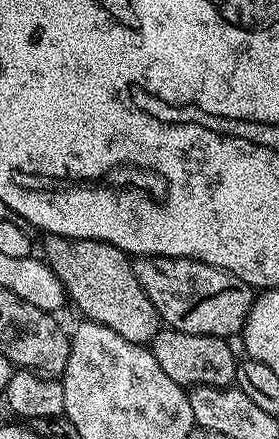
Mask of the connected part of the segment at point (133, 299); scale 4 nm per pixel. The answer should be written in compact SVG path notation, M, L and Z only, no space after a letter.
M49 235L45 240L46 242L42 245L43 251L46 252L44 260L50 266L50 270L62 280L62 285L66 288L66 294L72 305L83 313L81 316L85 320L95 321L116 331L116 335L124 335L124 339L132 343L149 346L160 328L160 318L156 307L152 307L152 299L144 295L144 287L140 287L136 279L131 258L103 241L68 239L60 235Z

